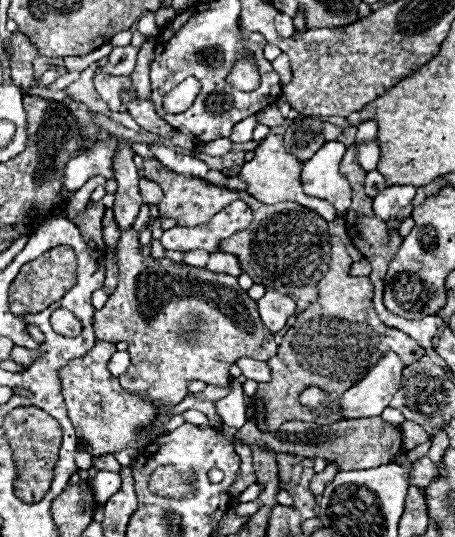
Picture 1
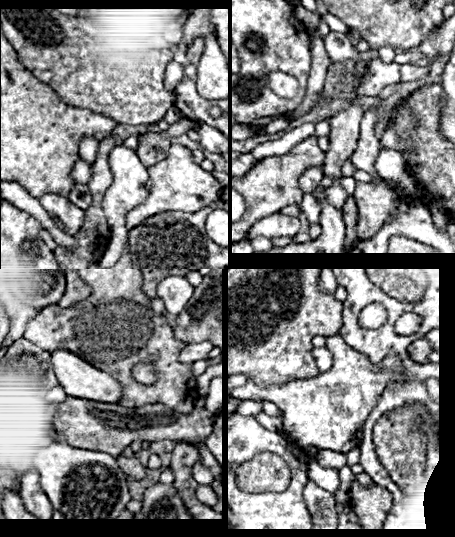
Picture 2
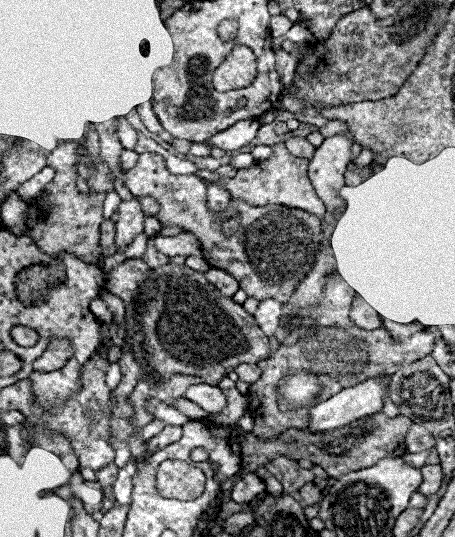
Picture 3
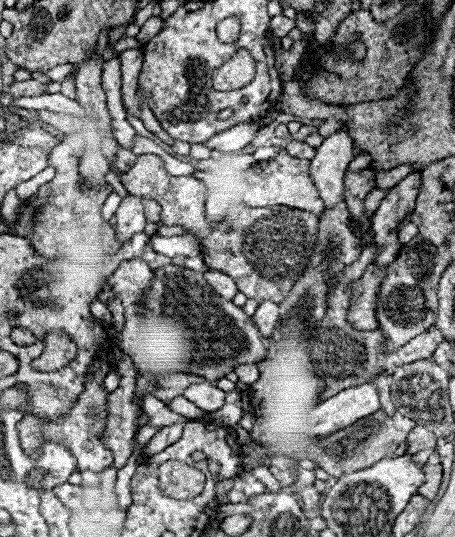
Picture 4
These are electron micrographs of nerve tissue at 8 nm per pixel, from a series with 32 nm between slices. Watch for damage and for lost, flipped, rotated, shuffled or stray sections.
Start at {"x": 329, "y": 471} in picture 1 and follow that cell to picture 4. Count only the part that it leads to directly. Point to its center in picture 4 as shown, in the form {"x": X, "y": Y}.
{"x": 310, "y": 499}

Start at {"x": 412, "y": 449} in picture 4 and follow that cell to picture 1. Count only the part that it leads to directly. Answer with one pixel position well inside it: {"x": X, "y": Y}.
{"x": 412, "y": 436}

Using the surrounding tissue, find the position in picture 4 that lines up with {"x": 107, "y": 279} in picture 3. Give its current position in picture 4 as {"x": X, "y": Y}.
{"x": 107, "y": 279}

